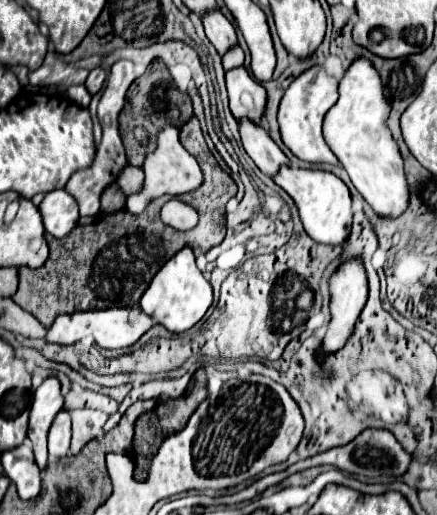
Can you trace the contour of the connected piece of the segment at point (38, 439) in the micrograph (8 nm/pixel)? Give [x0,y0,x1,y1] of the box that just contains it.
[28,377,64,469]

